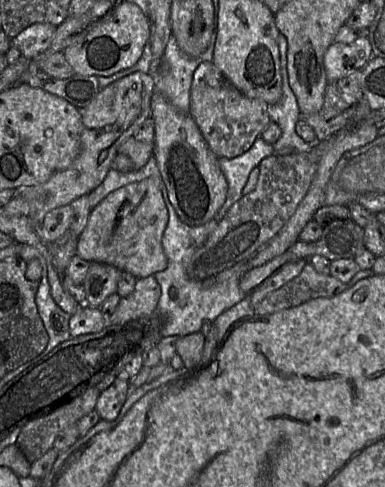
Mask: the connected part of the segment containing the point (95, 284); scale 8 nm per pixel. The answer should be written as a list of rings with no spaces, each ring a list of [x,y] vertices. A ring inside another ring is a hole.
[[[90,262],[83,288],[86,305],[99,308],[107,297],[117,292],[117,285],[122,271],[115,266]]]

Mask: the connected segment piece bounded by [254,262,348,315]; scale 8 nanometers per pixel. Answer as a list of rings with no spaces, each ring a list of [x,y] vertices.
[[[308,262],[297,277],[264,298],[254,309],[254,313],[257,315],[272,314],[299,306],[315,298],[333,297],[347,287],[346,283],[332,275],[317,272]]]

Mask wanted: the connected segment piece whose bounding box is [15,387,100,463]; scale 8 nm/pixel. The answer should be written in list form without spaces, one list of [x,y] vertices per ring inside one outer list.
[[[88,388],[72,402],[56,410],[27,422],[17,437],[16,445],[29,463],[33,463],[53,448],[60,432],[77,422],[88,413],[96,410],[100,391]]]

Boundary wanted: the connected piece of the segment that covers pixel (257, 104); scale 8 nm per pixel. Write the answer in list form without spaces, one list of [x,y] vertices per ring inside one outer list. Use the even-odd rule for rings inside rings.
[[[212,61],[201,62],[194,72],[189,114],[214,155],[229,159],[246,152],[271,121],[268,104],[263,100],[245,96]]]

